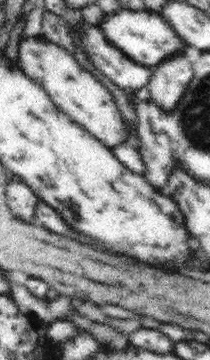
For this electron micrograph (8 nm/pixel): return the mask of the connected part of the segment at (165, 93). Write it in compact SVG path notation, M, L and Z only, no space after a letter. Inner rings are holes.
M176 53L152 68L148 81L151 99L164 111L172 111L182 99L186 87L193 77L193 64L182 53Z

